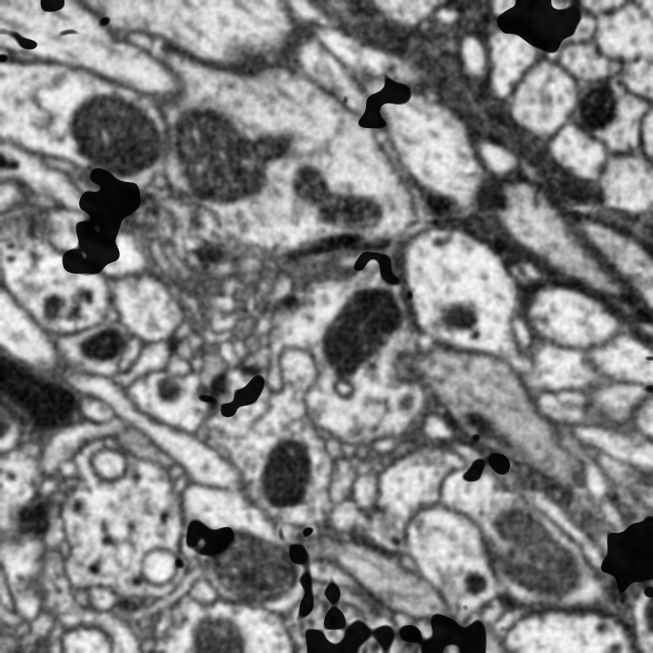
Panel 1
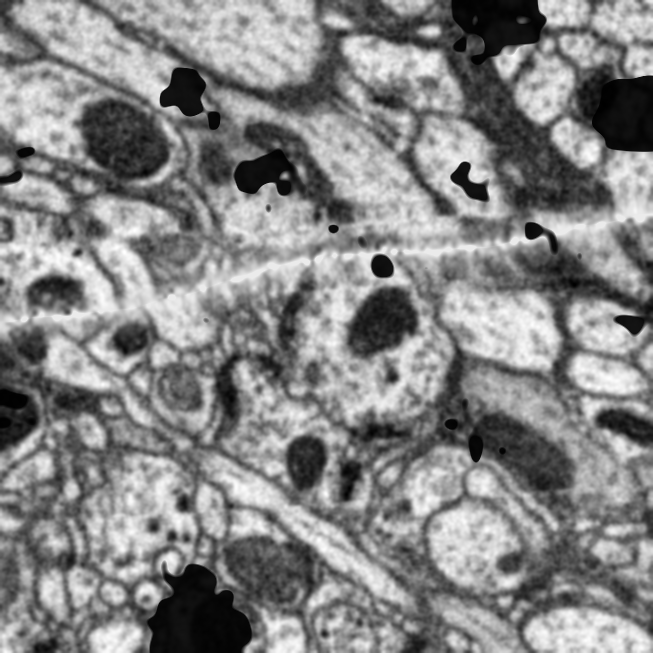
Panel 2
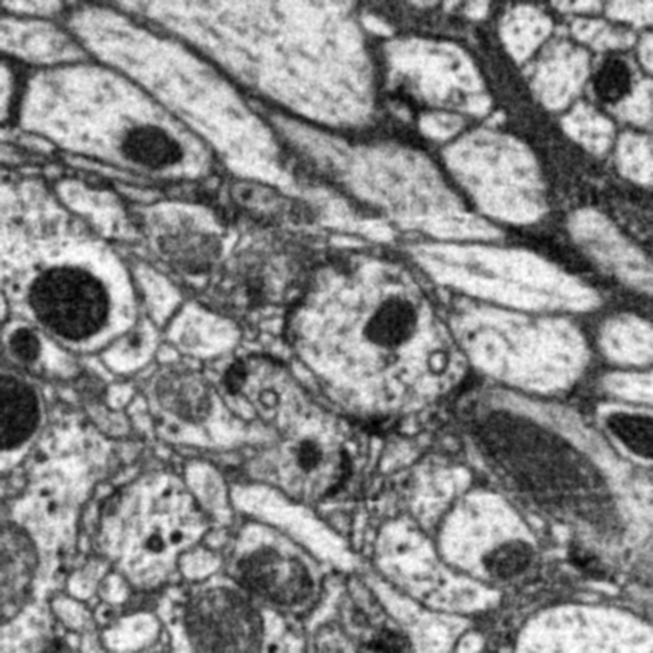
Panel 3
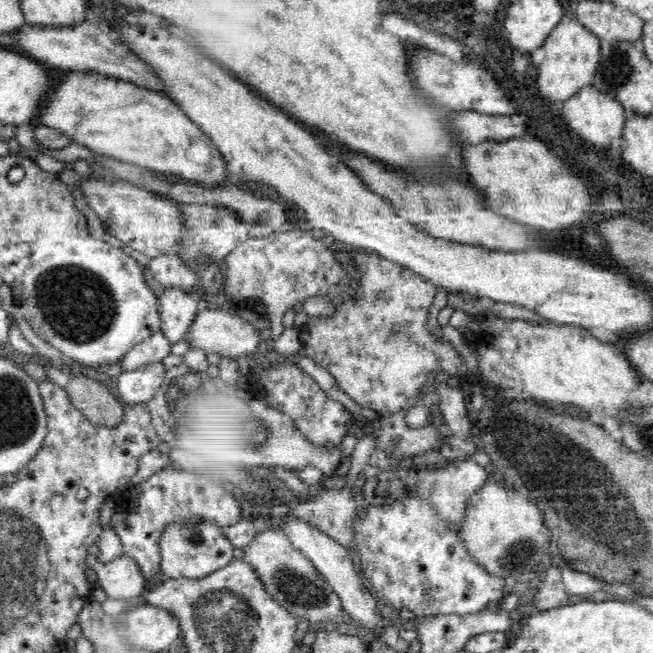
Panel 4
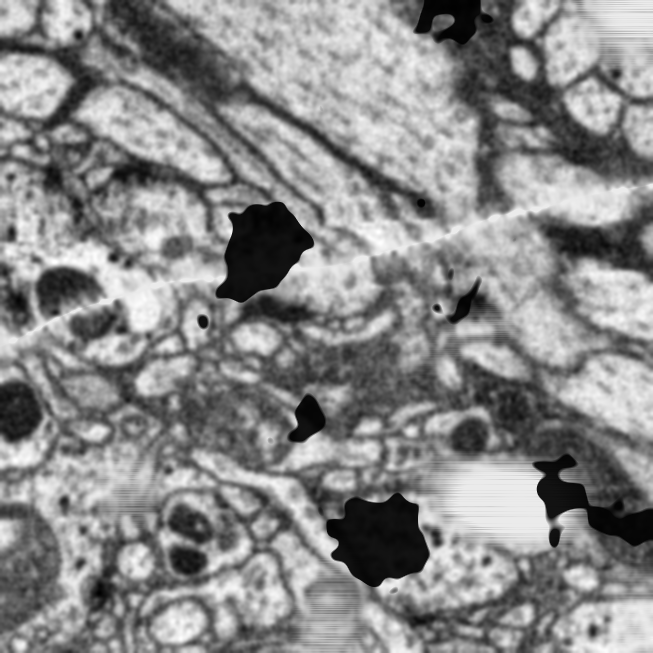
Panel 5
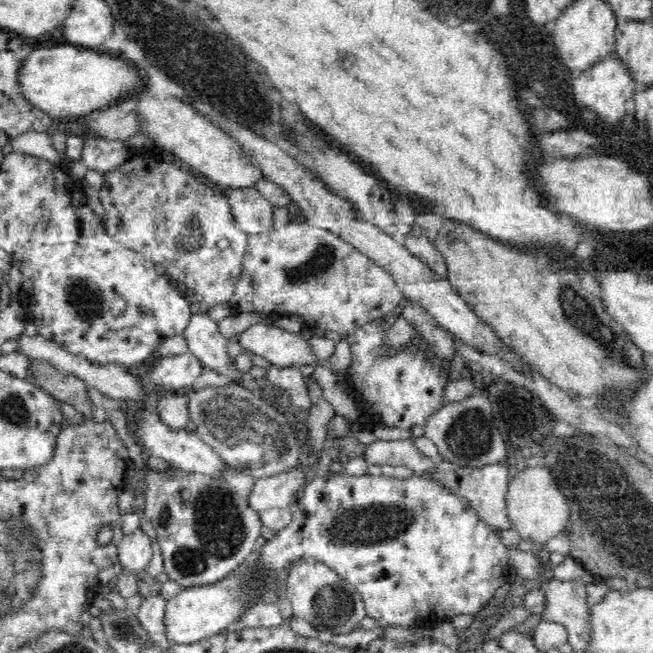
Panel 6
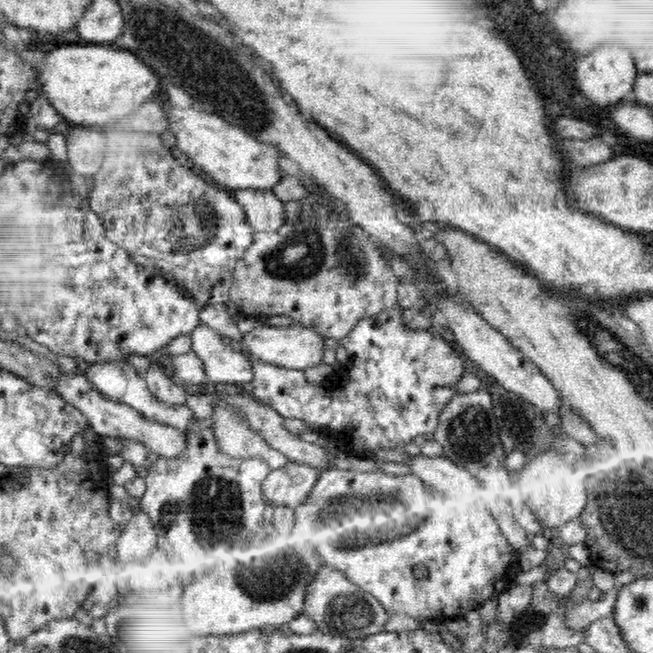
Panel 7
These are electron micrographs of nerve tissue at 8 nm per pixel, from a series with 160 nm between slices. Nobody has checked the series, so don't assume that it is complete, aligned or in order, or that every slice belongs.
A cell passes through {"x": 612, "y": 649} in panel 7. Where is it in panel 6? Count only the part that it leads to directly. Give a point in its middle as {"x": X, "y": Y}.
{"x": 567, "y": 603}

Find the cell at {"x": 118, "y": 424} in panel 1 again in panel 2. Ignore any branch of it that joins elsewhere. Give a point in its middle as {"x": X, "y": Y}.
{"x": 42, "y": 468}

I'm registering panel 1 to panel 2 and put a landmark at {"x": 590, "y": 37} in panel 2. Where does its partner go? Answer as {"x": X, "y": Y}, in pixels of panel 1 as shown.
{"x": 597, "y": 36}

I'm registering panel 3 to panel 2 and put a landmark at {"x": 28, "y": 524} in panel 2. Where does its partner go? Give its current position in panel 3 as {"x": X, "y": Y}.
{"x": 21, "y": 525}

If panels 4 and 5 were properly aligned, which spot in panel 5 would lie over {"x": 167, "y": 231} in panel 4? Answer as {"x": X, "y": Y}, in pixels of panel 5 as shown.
{"x": 161, "y": 233}

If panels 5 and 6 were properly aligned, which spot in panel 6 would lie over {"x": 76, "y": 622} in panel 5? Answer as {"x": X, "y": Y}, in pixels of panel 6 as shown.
{"x": 70, "y": 624}

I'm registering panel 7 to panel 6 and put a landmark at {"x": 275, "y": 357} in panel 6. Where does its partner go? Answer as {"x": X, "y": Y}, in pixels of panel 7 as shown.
{"x": 268, "y": 358}

